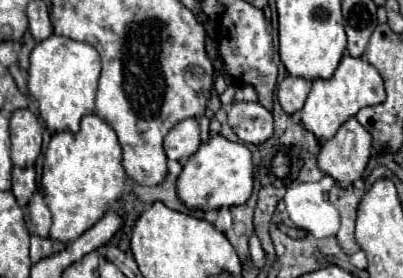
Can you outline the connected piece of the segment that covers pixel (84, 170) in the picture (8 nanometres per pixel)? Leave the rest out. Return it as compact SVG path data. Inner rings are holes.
M86 115L78 133L54 133L40 179L42 197L52 213L50 237L70 243L84 231L94 227L122 197L126 185L126 171L122 167L122 147L116 131L98 115Z

